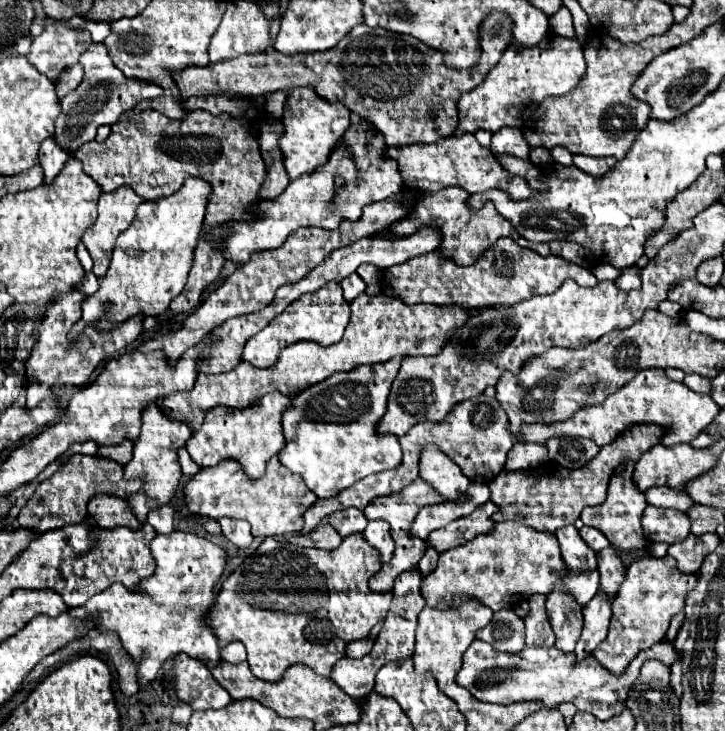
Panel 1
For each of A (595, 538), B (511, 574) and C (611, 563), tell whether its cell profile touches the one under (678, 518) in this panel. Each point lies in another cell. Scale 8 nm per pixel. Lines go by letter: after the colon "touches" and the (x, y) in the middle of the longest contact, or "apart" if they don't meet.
A: apart
B: apart
C: apart

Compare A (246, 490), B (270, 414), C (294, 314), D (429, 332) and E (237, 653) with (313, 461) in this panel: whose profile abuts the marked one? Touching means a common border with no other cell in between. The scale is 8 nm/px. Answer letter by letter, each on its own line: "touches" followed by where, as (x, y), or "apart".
A: touches (299, 476)
B: touches (282, 426)
C: apart
D: touches (348, 370)
E: apart

